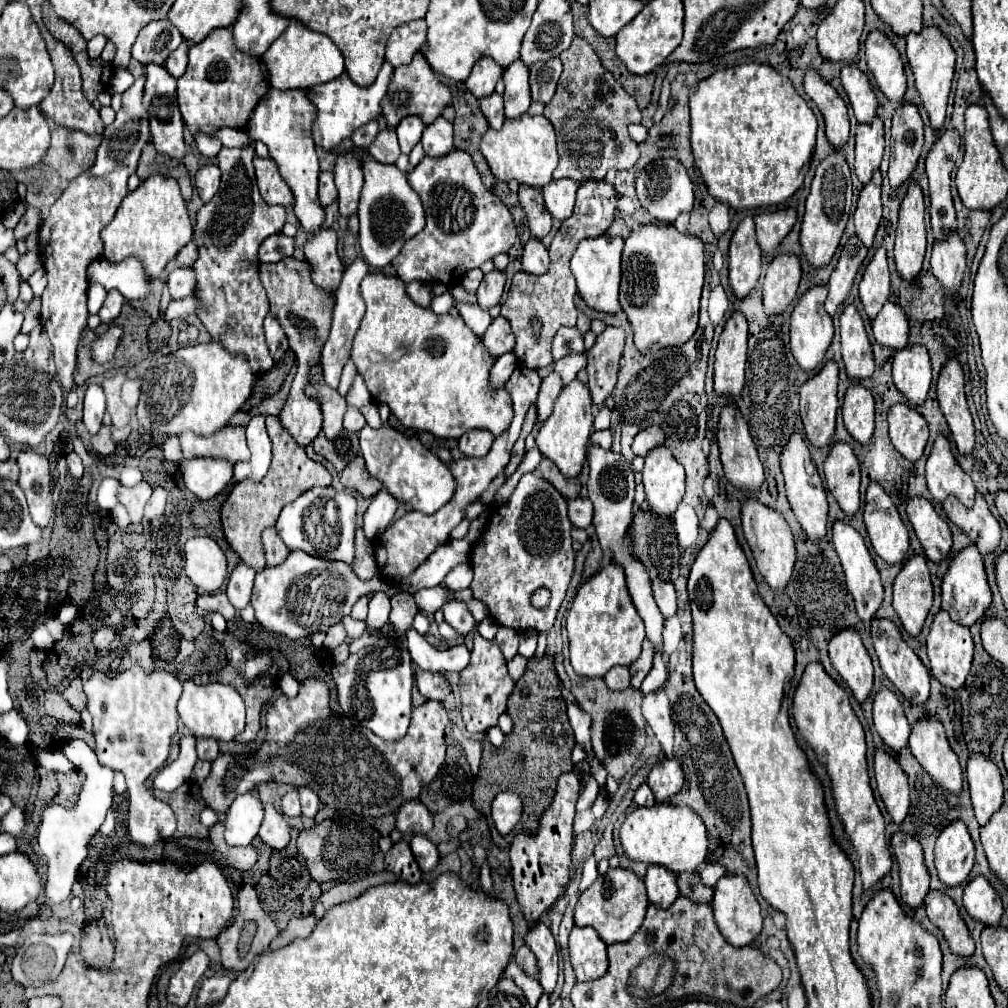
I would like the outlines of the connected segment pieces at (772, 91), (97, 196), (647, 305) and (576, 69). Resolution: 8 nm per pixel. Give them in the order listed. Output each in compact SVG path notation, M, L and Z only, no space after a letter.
M742 64L736 68L728 68L728 70L720 70L714 72L712 76L700 80L692 92L690 92L690 144L692 144L692 152L694 152L694 160L696 166L708 186L708 192L718 200L718 202L726 202L730 204L734 210L744 210L744 208L760 208L760 206L776 206L786 202L802 184L804 184L804 176L810 168L810 160L812 160L812 152L814 152L814 142L816 142L816 116L812 112L812 108L804 102L804 98L794 90L792 82L788 78L784 78L780 72L776 72L772 66L768 64Z
M140 76L134 84L122 94L122 106L116 114L116 120L106 126L102 144L98 148L96 164L80 174L70 186L62 192L62 196L50 206L48 216L42 220L40 228L40 256L48 276L48 286L42 294L42 312L40 322L52 342L52 354L56 362L56 376L66 392L74 388L74 366L76 366L76 348L80 342L80 334L86 328L88 308L88 266L102 256L104 244L100 240L100 230L114 218L120 202L128 194L126 182L128 176L136 172L140 152L144 144L150 140L150 128L146 110L142 106L146 78Z
M644 224L632 230L622 250L622 282L620 282L620 304L634 330L634 344L642 354L666 348L682 346L692 338L698 326L698 306L704 282L704 244L692 234L678 232L672 224Z
M574 38L572 46L560 54L564 72L552 100L572 100L562 108L544 110L552 122L558 138L560 162L552 178L572 178L576 182L604 180L610 170L628 170L640 158L638 144L628 136L628 124L640 122L640 108L636 100L620 86L620 82L602 66L592 46Z

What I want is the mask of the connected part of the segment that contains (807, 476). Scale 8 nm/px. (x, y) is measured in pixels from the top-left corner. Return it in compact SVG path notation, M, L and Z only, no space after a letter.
M794 432L788 442L782 446L782 454L780 454L780 468L784 474L784 482L786 482L786 494L788 494L788 502L792 506L792 512L796 514L798 522L802 524L804 532L812 538L812 540L822 540L826 536L826 520L828 520L828 502L826 502L826 490L822 486L822 480L818 476L818 470L810 458L810 450L804 442L804 438Z

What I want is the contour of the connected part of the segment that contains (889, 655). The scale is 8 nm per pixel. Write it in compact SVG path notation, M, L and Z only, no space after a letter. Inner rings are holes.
M874 618L870 634L872 634L872 642L874 642L874 648L876 648L876 656L880 660L882 672L894 682L894 686L906 696L906 700L910 700L912 704L918 704L922 708L928 700L928 694L930 694L930 676L928 676L926 666L914 654L914 650L902 640L898 626L888 618L882 618L882 620Z

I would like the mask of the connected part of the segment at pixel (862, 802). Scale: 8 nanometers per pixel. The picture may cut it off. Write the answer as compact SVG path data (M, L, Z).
M810 662L800 678L800 684L794 694L794 718L798 730L806 738L806 742L816 750L816 754L824 754L826 768L832 778L836 808L840 820L850 836L852 844L860 856L860 874L864 888L874 886L892 866L890 848L884 836L884 818L874 800L874 792L870 786L868 764L866 764L866 740L864 728L850 706L850 698L844 688L832 680L824 666L818 662Z

